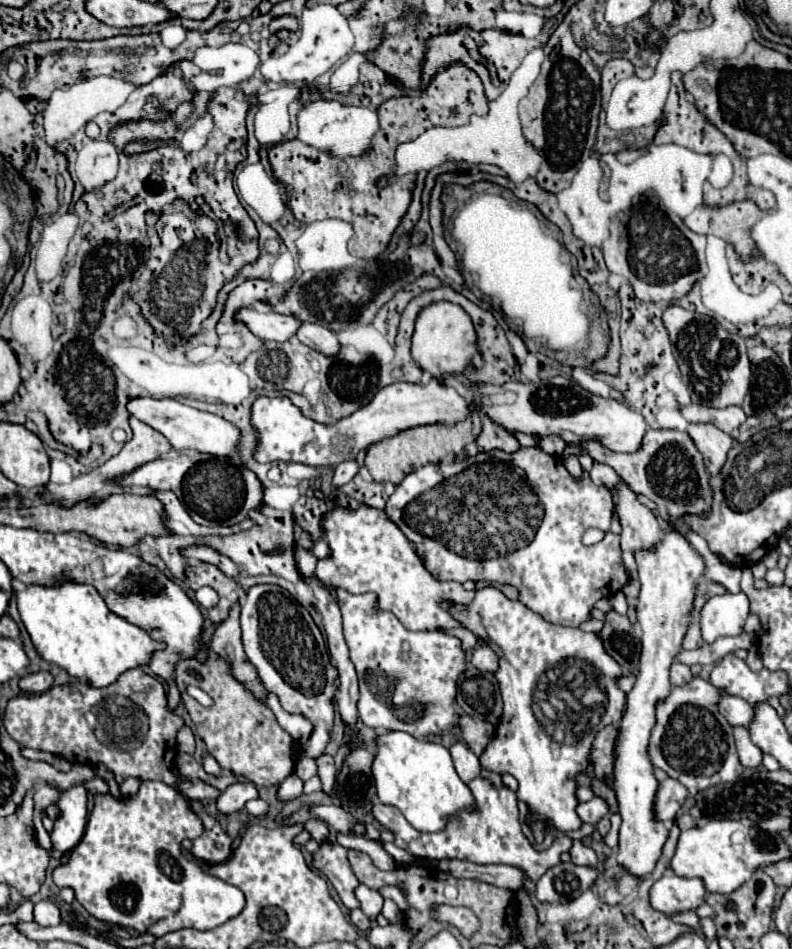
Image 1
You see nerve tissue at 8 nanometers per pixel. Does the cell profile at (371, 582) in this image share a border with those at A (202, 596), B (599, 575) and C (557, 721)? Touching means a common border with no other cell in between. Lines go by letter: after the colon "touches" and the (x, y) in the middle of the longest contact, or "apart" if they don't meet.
A: apart
B: touches (416, 553)
C: touches (456, 605)

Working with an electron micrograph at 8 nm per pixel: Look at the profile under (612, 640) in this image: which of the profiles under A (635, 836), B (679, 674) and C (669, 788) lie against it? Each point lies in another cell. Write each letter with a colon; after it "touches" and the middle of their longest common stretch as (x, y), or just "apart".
A: touches (639, 655)
B: apart
C: apart

